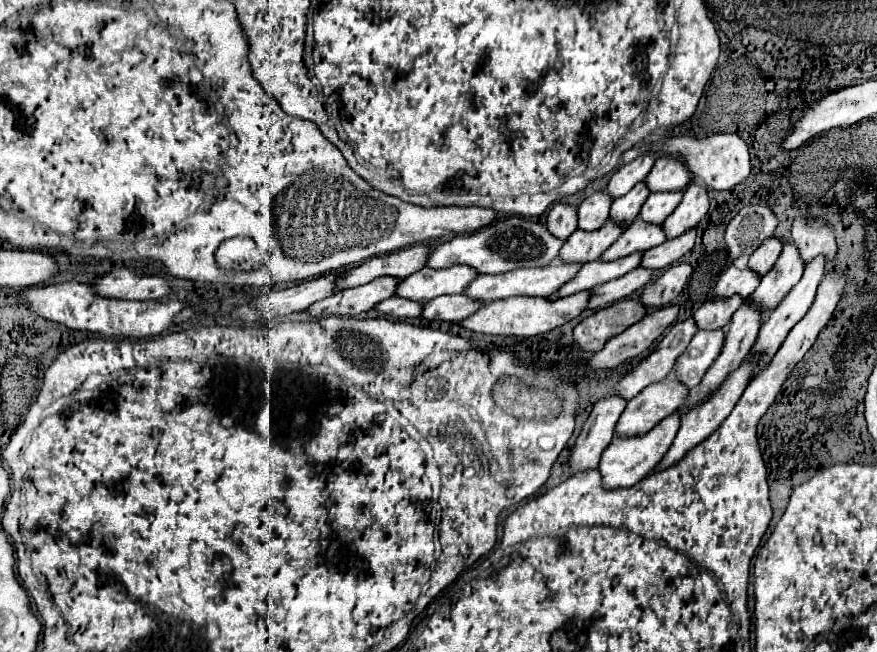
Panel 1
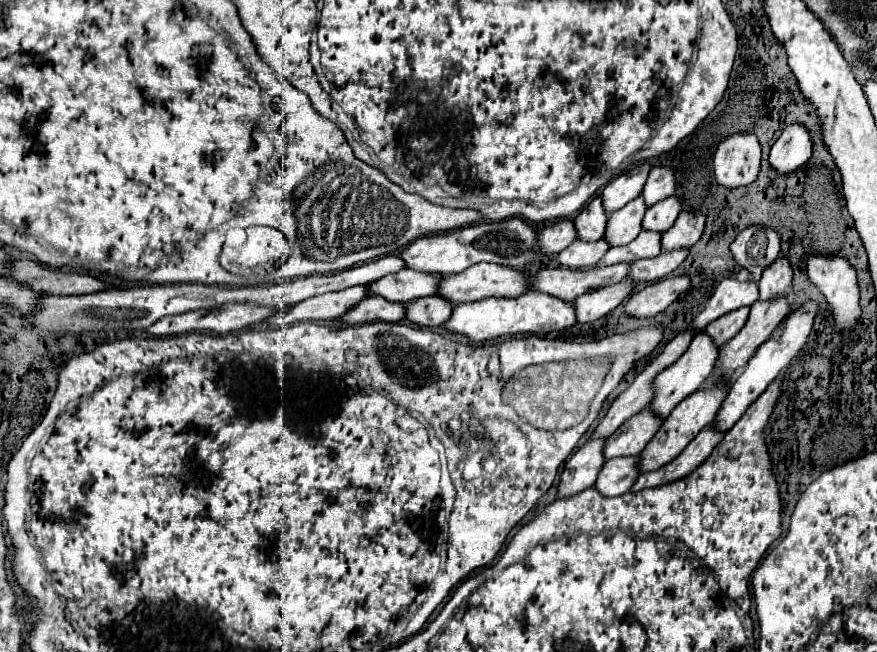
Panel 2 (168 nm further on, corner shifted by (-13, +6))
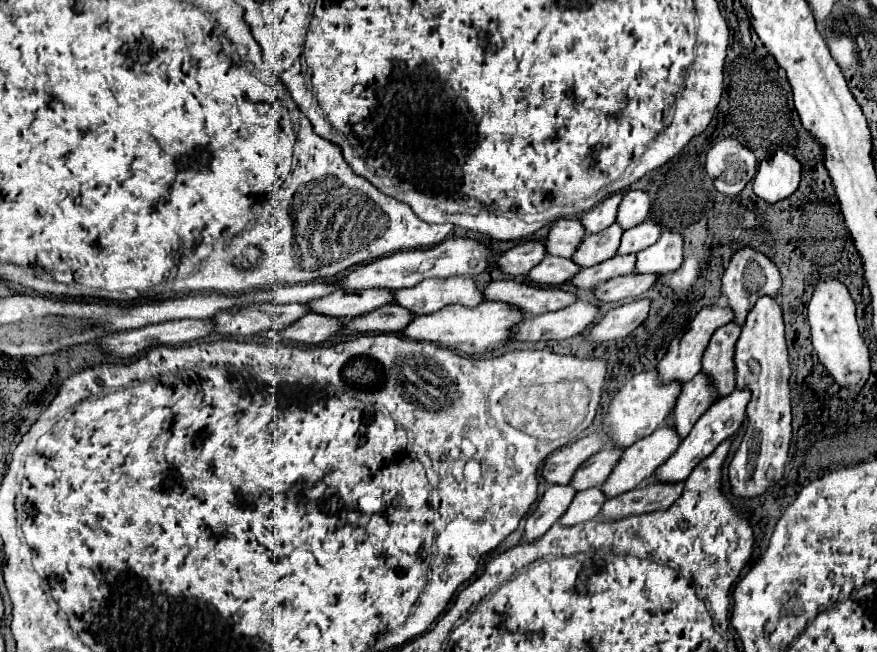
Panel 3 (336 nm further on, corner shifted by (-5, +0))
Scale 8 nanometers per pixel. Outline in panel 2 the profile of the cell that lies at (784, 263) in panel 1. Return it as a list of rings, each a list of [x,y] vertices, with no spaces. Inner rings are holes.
[[[788,296],[756,300],[750,306],[750,316],[746,326],[736,334],[736,338],[728,340],[720,350],[714,380],[720,374],[732,376],[738,368],[746,366],[756,348],[768,340],[768,336],[778,328],[778,324],[788,316],[788,312],[790,312]]]

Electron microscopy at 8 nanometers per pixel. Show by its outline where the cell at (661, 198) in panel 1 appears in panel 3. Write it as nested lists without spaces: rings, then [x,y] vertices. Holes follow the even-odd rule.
[[[646,220],[642,224],[638,224],[632,230],[626,230],[622,234],[622,242],[618,246],[616,254],[638,254],[640,250],[652,246],[660,236],[660,228],[656,222]]]

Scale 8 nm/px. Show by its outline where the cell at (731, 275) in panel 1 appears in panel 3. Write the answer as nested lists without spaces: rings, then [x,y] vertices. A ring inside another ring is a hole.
[[[716,306],[702,308],[698,312],[698,316],[692,320],[692,324],[688,326],[688,330],[672,340],[666,356],[658,362],[656,372],[658,372],[660,384],[670,384],[670,382],[682,382],[684,384],[684,382],[690,382],[702,370],[702,356],[704,356],[704,350],[706,350],[712,334],[720,326],[724,326],[728,322],[732,322],[732,312],[728,312],[728,308],[716,308]]]

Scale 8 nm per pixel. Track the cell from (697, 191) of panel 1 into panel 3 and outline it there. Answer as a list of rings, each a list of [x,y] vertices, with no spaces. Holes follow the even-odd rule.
[[[664,232],[656,244],[636,254],[636,274],[668,274],[682,264],[682,236]]]

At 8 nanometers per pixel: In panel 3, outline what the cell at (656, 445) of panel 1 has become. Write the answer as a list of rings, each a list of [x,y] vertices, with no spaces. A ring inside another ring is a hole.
[[[588,488],[584,492],[576,492],[572,504],[562,514],[558,524],[562,524],[564,528],[570,528],[570,526],[588,522],[588,520],[592,520],[600,512],[604,502],[606,502],[606,496],[602,496],[600,488]]]

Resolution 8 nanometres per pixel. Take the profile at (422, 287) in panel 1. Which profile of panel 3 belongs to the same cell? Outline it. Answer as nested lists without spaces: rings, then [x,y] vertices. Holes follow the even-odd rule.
[[[372,288],[372,292],[330,292],[318,300],[306,302],[308,312],[336,318],[352,318],[362,312],[372,312],[388,304],[388,296],[392,292],[380,292],[380,288]]]

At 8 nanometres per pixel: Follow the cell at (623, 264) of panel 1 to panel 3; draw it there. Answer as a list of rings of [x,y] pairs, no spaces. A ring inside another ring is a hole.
[[[498,280],[490,282],[482,288],[484,300],[494,302],[506,302],[524,314],[546,314],[560,310],[572,302],[576,302],[576,296],[570,292],[564,292],[560,288],[544,288],[534,284],[518,284],[514,280]]]

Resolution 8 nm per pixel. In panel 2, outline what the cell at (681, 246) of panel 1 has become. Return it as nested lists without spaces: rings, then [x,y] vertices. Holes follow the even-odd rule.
[[[678,248],[678,250],[662,252],[658,256],[654,256],[654,258],[636,260],[632,264],[630,278],[636,278],[636,282],[654,282],[654,280],[660,280],[660,278],[668,276],[670,272],[674,272],[684,262],[688,252],[690,252],[688,248]]]

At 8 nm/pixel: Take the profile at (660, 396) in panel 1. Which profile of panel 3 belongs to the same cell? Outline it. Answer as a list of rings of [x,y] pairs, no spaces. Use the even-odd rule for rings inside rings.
[[[602,448],[576,470],[576,474],[570,480],[570,486],[576,492],[580,492],[604,484],[608,472],[612,472],[618,458],[620,458],[620,448],[616,448],[616,452],[612,452],[612,448]]]

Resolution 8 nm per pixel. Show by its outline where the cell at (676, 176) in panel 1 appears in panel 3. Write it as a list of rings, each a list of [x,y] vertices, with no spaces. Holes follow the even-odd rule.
[[[628,190],[618,206],[618,214],[616,214],[616,222],[622,230],[634,228],[640,222],[646,220],[650,212],[650,198],[646,192],[642,190]]]

